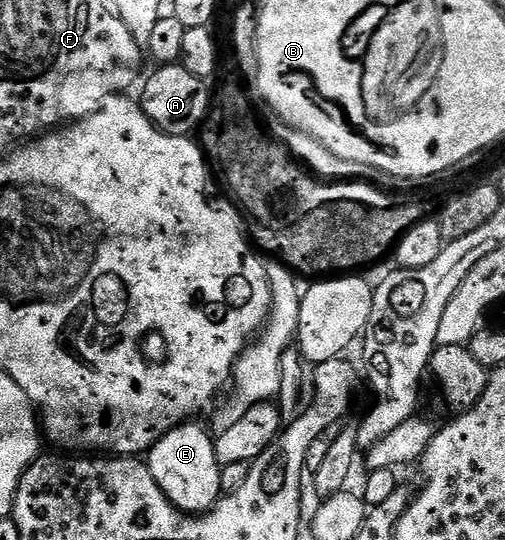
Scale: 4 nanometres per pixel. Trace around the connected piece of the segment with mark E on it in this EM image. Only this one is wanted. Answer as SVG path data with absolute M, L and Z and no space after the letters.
M186 422L159 438L147 453L149 472L163 490L163 494L186 514L208 512L223 493L221 490L222 465L217 463L214 437L208 436L197 422Z

